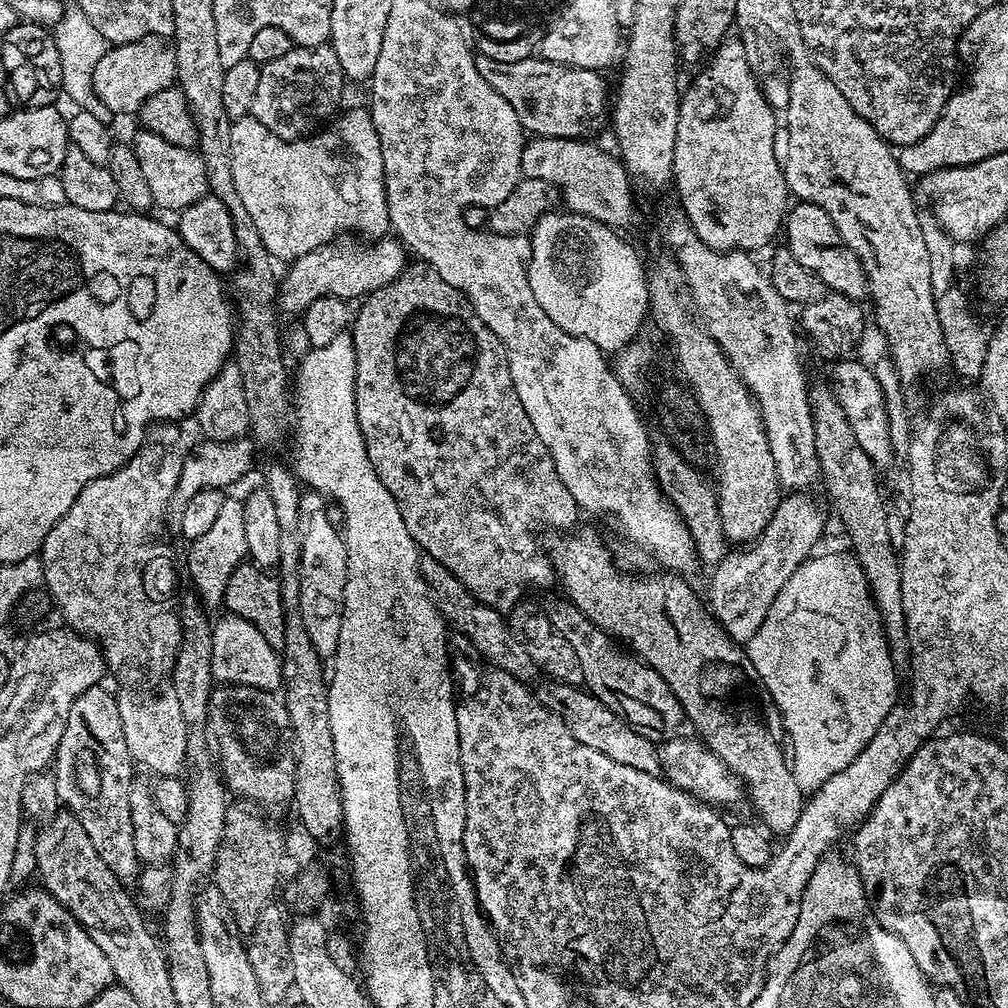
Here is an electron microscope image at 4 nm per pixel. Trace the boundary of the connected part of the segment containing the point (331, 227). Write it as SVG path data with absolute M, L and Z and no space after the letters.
M367 107L346 108L333 116L323 127L313 132L311 136L302 140L283 140L278 138L270 130L266 130L266 126L262 126L262 122L258 122L250 114L242 117L241 120L232 121L230 154L232 155L234 186L238 190L238 198L242 198L242 206L246 206L248 217L252 220L252 226L256 230L258 239L264 243L264 248L268 255L277 261L284 259L287 261L289 259L288 252L299 254L310 250L318 250L318 246L333 243L333 241L343 237L345 234L352 234L348 232L361 232L364 235L361 237L364 238L380 238L389 231L388 203L386 202L386 190L384 189L384 167L382 166L382 146L378 142L378 134L374 130L371 111Z

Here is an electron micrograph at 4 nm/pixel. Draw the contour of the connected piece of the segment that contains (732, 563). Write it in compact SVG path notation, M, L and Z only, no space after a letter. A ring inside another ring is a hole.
M796 490L785 495L778 510L774 510L774 518L766 522L766 530L762 530L758 539L741 550L729 551L711 569L712 585L706 595L707 607L716 621L728 631L730 639L741 646L756 637L782 586L786 586L794 570L798 570L798 566L802 566L817 551L816 543L824 532L824 512L804 494Z

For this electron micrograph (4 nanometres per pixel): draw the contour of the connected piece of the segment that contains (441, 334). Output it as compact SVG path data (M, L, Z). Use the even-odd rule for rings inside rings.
M409 263L394 282L363 297L359 305L361 308L357 312L355 309L354 319L350 324L350 335L356 359L356 421L362 430L370 462L378 478L382 478L386 490L390 490L394 502L398 502L402 522L406 522L406 530L410 530L417 548L442 562L442 566L446 566L446 570L450 570L450 574L454 574L454 578L458 578L462 586L466 586L466 590L474 594L474 598L478 598L484 604L492 602L492 608L508 612L525 599L524 591L527 588L548 588L552 580L554 584L552 562L548 559L542 544L540 548L539 542L536 541L536 528L545 524L548 528L556 528L552 530L563 529L560 527L570 523L578 515L578 509L574 498L570 498L570 490L566 490L566 486L562 486L562 478L558 478L558 466L554 466L554 458L550 458L548 448L542 446L538 434L534 434L534 422L530 422L530 414L526 414L526 410L522 410L522 402L518 402L518 394L510 378L508 351L504 349L504 344L496 337L494 330L490 330L490 326L486 326L482 318L478 318L468 298L454 290L450 282L442 282L442 278L432 269L431 264L415 263Z

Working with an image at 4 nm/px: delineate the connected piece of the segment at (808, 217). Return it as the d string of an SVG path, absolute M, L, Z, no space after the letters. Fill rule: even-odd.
M803 202L793 203L786 213L782 236L788 239L786 247L790 254L808 272L815 275L824 284L825 289L840 292L846 298L857 302L868 296L868 279L858 254L854 254L854 250L850 250L850 246L844 244L830 214L826 214L822 206Z

